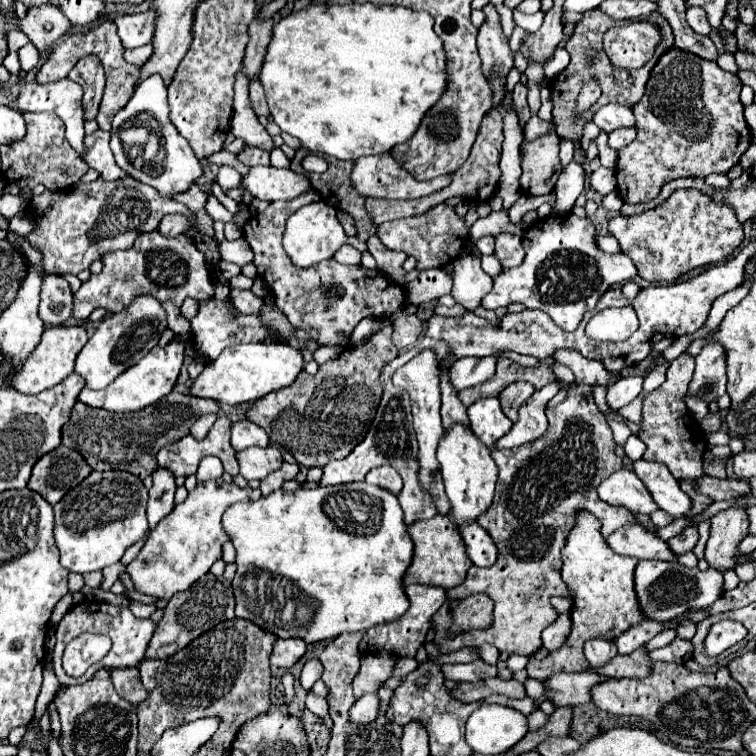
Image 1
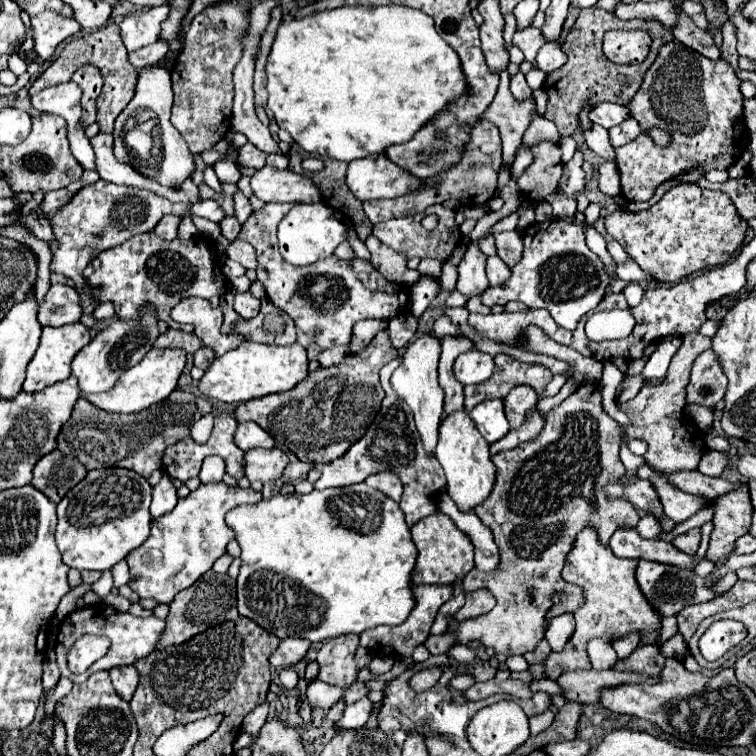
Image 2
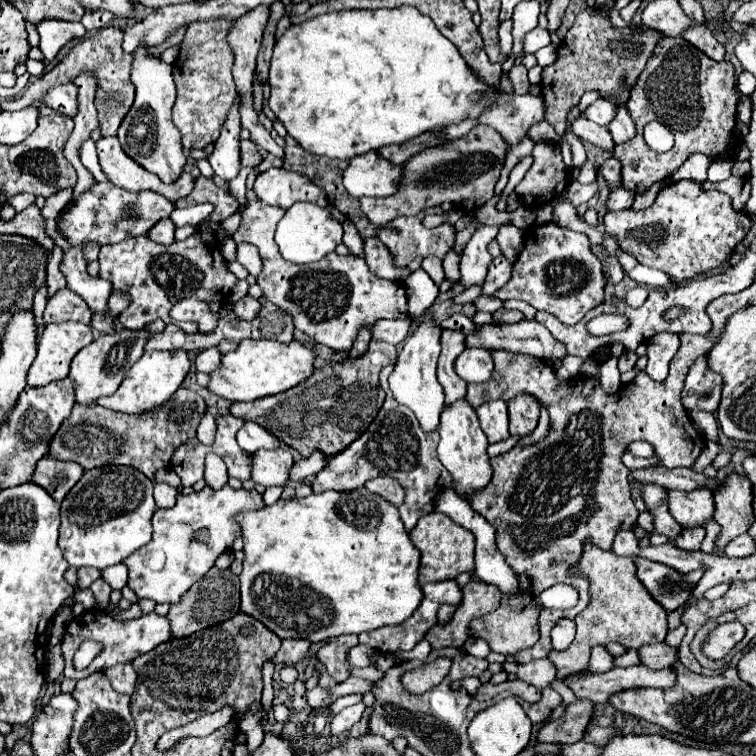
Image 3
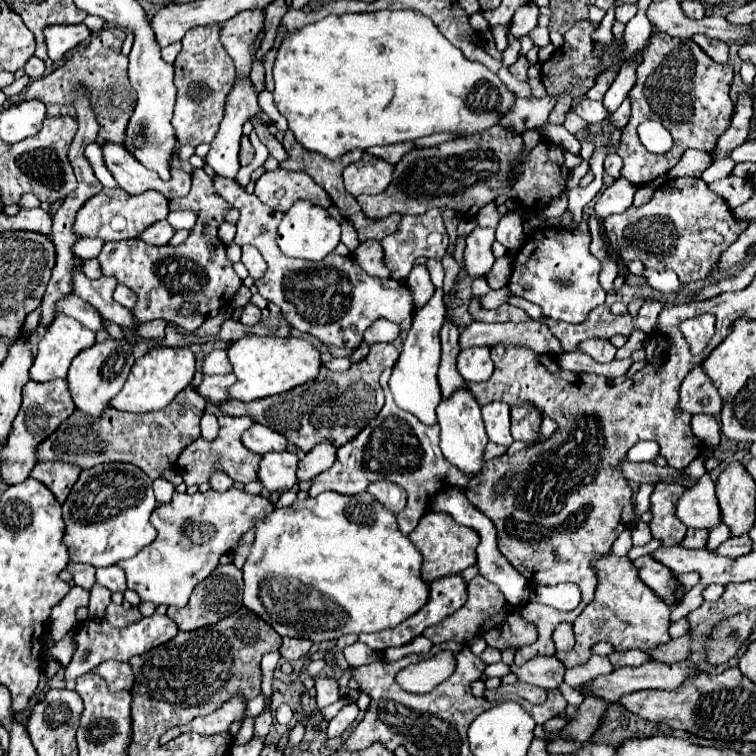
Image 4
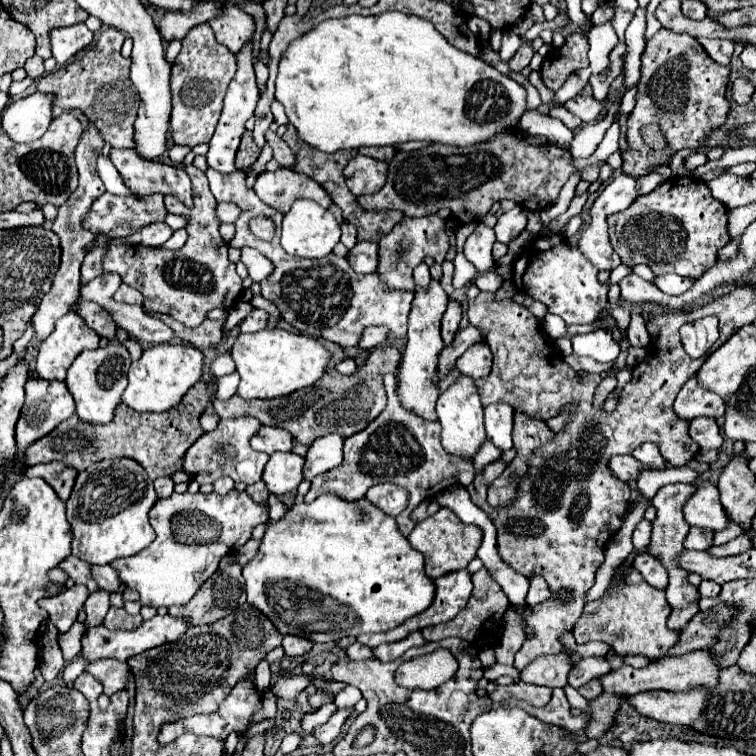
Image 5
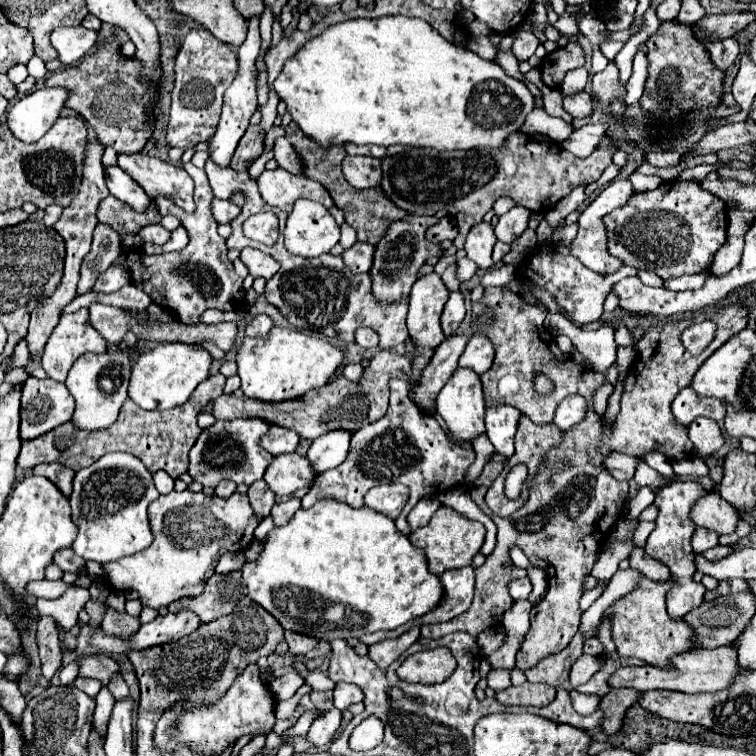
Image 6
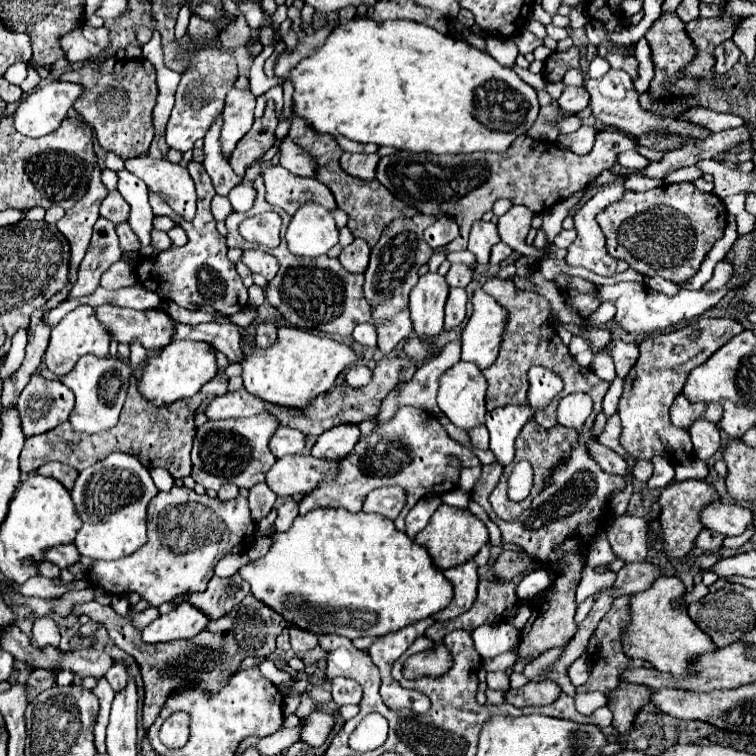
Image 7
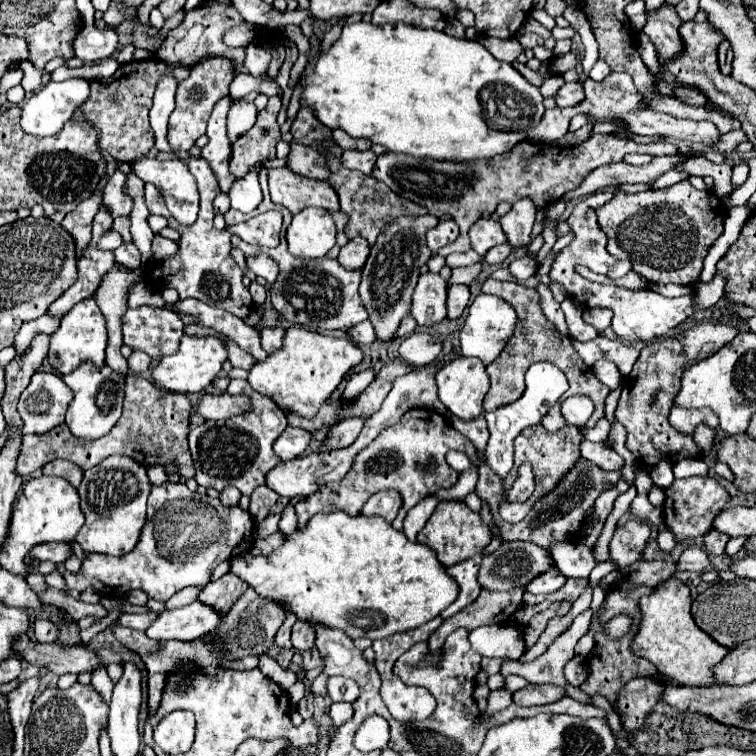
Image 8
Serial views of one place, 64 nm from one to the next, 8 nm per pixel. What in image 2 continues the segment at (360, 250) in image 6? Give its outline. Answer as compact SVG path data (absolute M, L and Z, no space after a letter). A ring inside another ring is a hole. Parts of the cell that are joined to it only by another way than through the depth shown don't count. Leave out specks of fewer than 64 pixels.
M370 236L366 240L366 248L370 250L372 258L370 258L370 264L386 278L386 280L392 280L396 284L404 284L404 286L410 286L414 284L414 280L420 276L418 270L410 270L406 266L406 258L398 252L394 252L392 248L388 248L386 244L382 244L376 236Z

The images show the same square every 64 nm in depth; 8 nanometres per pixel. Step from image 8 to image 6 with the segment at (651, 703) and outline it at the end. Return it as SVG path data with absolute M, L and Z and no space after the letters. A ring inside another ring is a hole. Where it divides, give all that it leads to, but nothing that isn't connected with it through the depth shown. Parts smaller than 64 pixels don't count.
M614 688L606 696L602 696L600 708L606 712L602 728L606 730L606 734L616 734L622 730L622 722L628 708L634 706L640 700L640 696L642 694L636 690L622 690L622 688Z

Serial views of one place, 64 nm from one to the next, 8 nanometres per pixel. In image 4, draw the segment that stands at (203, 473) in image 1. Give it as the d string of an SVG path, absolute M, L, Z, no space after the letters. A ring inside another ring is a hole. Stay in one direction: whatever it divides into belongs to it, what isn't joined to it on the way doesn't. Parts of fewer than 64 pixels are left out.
M218 472L218 474L214 474L212 476L212 480L210 480L210 486L214 488L214 490L218 490L218 492L224 492L224 490L228 490L228 488L232 488L232 478L228 476L228 474L224 474L224 472Z

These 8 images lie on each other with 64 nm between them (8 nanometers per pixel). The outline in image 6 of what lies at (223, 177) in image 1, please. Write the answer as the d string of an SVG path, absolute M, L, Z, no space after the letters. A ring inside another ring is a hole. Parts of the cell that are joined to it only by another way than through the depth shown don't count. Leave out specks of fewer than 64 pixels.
M250 16L248 18L248 32L244 44L240 46L240 52L238 52L238 76L236 80L230 84L230 88L226 90L224 94L224 108L222 108L222 116L220 116L220 124L216 128L216 134L212 138L212 160L220 166L228 166L230 164L230 158L238 146L238 140L244 136L248 124L250 124L250 118L258 106L258 100L256 100L256 84L254 84L254 62L256 62L256 56L260 54L261 45L255 45L260 42L260 34L258 34L258 24L260 24L260 18L258 16Z

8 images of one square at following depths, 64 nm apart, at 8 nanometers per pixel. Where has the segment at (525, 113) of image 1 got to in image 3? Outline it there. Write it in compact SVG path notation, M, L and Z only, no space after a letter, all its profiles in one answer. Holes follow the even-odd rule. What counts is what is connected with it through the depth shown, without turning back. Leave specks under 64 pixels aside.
M518 64L518 66L512 66L512 70L508 72L512 84L514 84L514 90L516 94L526 94L528 88L530 88L530 82L528 82L528 68L524 64Z

